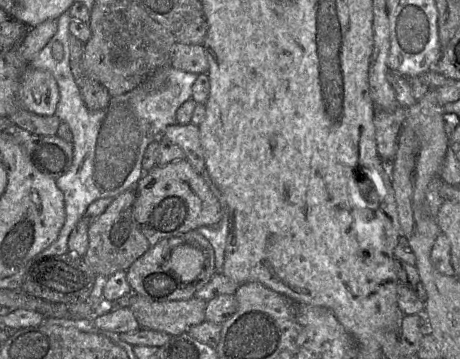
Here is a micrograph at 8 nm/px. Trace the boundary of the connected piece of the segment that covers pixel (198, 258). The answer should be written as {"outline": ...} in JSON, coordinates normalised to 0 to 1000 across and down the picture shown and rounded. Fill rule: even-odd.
{"outline":[[[404,680],[376,691],[365,730],[367,747],[400,788],[426,783],[446,747],[446,713],[439,696]]]}

